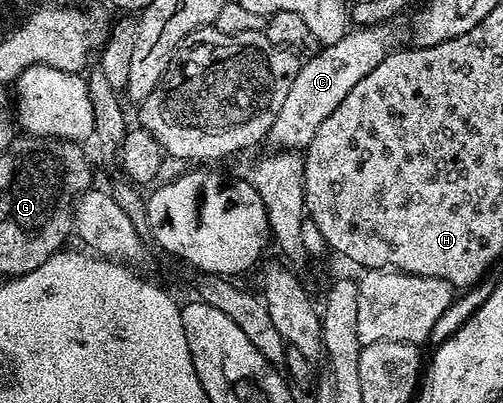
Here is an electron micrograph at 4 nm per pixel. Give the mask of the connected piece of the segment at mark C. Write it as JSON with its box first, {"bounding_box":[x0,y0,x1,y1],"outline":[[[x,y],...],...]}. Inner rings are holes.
{"bounding_box":[267,19,408,151],"outline":[[[402,19],[385,21],[372,27],[351,28],[340,39],[331,45],[323,45],[317,53],[311,53],[298,66],[298,74],[288,89],[276,120],[267,133],[267,144],[284,151],[302,151],[312,143],[316,131],[320,131],[320,123],[344,103],[344,95],[368,75],[389,53],[393,53],[405,41],[408,25]]]}

